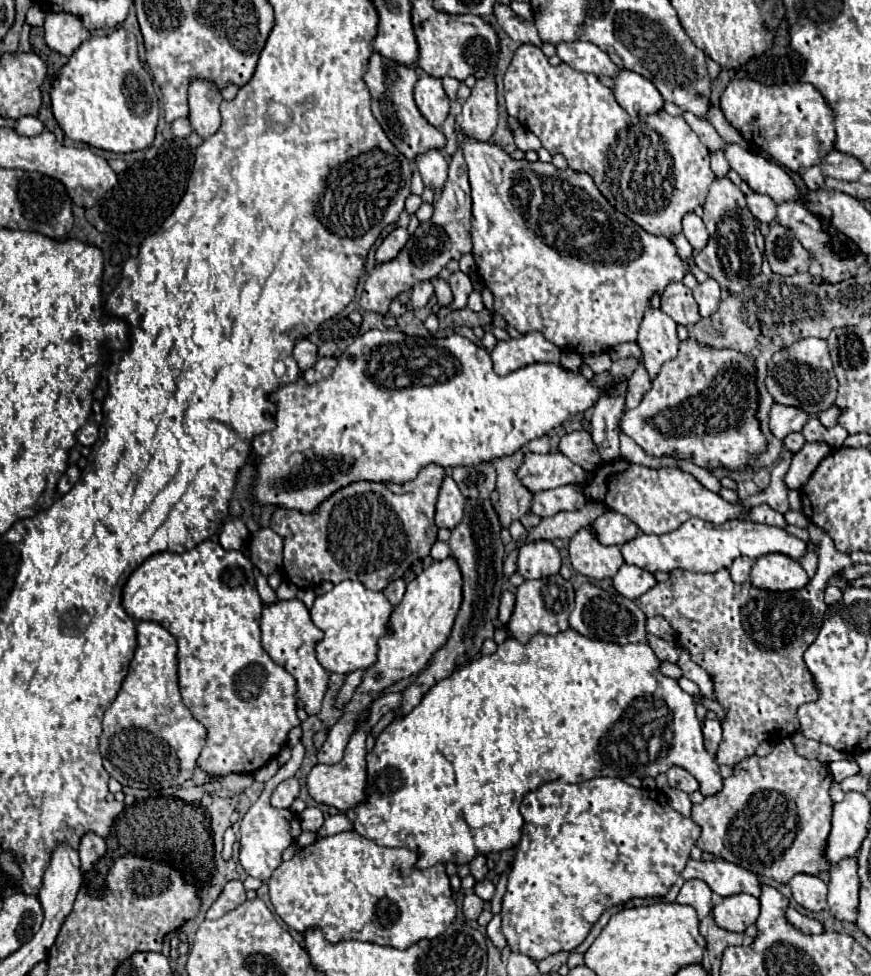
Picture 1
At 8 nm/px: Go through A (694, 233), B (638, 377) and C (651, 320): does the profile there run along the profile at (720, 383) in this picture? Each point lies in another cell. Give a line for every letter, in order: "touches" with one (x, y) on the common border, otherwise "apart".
A: apart
B: touches (642, 397)
C: touches (667, 360)

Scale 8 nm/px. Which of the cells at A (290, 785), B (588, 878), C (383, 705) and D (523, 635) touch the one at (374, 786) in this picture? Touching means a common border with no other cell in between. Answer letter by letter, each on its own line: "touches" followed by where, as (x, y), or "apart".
A: apart
B: touches (555, 780)
C: touches (365, 787)
D: touches (537, 634)

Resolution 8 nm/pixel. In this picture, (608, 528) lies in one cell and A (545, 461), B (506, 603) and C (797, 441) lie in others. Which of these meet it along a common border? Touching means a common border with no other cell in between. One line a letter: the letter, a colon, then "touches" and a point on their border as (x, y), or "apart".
A: apart
B: apart
C: apart

